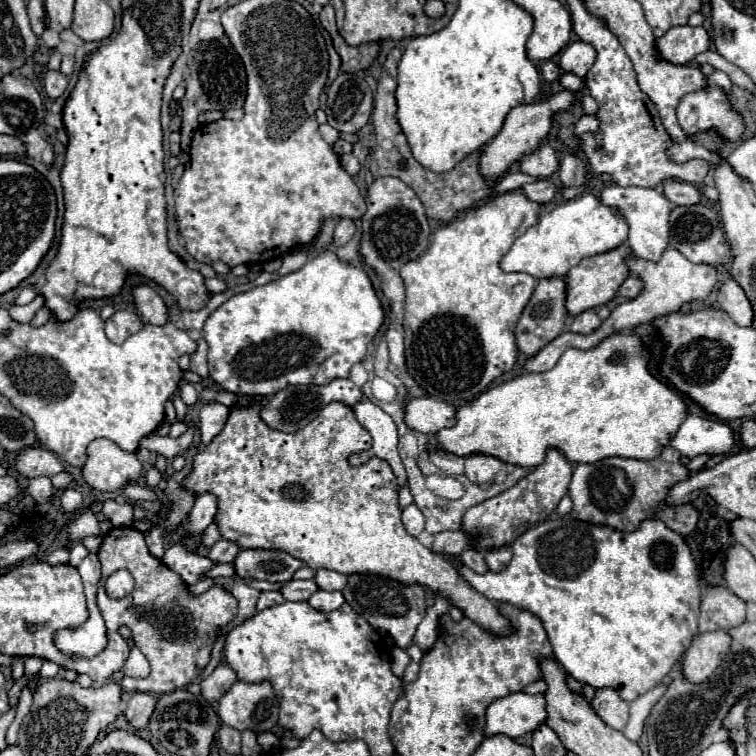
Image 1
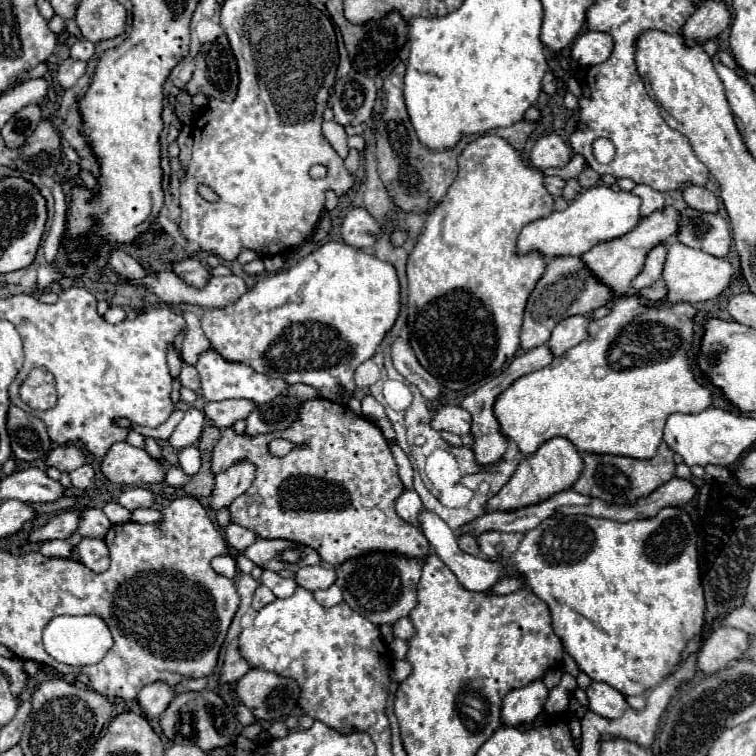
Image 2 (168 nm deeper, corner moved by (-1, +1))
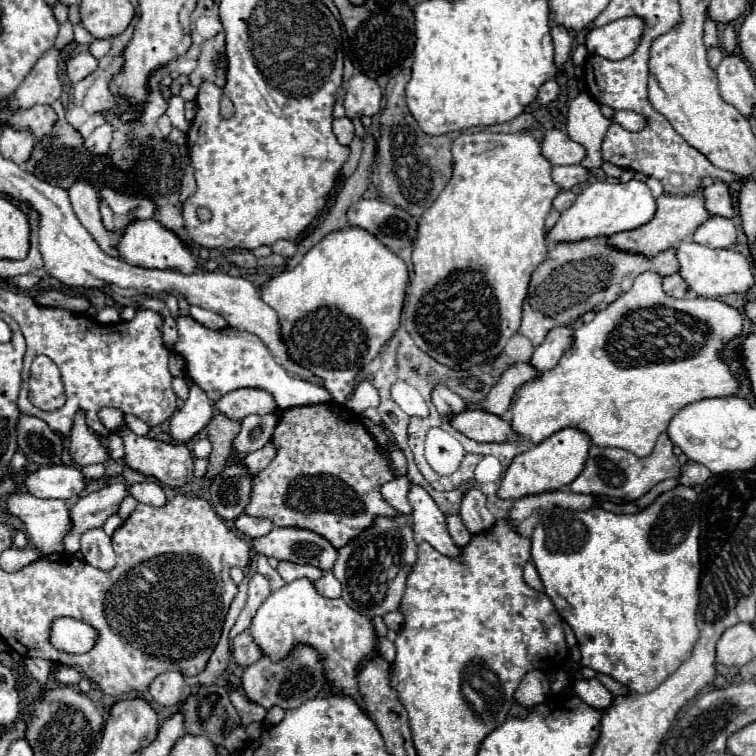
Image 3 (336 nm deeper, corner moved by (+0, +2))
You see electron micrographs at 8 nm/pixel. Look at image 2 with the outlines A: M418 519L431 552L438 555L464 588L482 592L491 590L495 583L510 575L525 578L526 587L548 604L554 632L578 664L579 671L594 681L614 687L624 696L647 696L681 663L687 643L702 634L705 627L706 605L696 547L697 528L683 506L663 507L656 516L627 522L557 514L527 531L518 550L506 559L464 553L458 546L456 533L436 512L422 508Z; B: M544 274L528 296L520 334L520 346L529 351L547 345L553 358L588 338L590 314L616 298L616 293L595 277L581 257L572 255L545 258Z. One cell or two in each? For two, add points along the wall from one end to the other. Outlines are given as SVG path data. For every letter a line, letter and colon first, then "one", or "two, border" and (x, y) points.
A: one
B: two, border (589, 315), (574, 314), (560, 320), (551, 330), (547, 344)

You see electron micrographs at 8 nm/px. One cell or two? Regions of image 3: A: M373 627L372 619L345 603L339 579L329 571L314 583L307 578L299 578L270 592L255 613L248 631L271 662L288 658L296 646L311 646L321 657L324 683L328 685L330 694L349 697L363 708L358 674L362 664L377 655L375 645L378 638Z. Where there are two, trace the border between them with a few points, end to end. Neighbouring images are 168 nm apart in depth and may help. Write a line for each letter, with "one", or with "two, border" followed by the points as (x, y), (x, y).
A: two, border (314, 583), (314, 589), (320, 595), (330, 598), (341, 597)

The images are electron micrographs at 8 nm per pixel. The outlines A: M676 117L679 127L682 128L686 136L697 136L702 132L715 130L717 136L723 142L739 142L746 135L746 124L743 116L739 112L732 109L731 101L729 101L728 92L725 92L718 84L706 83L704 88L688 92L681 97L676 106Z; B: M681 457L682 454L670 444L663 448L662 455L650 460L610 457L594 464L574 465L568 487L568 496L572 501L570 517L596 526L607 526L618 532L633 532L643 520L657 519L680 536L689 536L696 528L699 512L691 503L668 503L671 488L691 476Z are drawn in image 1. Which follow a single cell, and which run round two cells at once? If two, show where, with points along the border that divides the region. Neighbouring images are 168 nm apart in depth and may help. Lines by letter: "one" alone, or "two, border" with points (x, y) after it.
A: one
B: one

